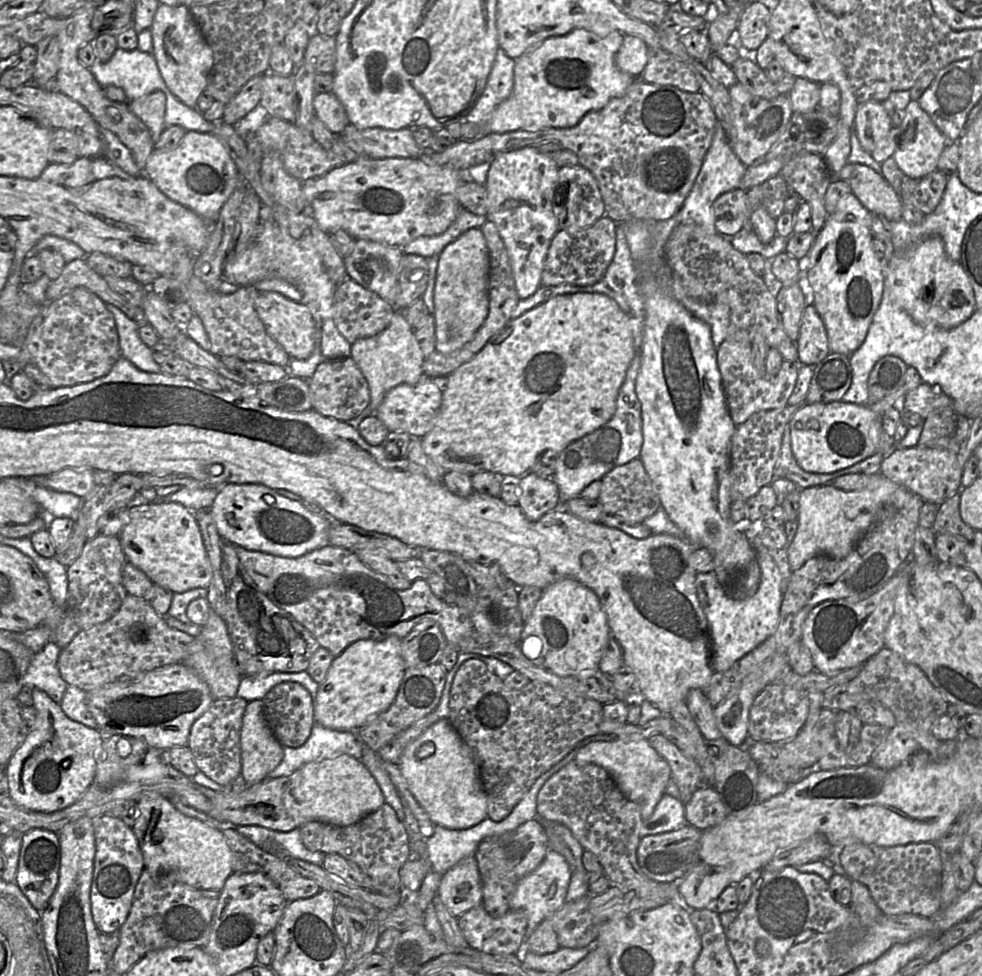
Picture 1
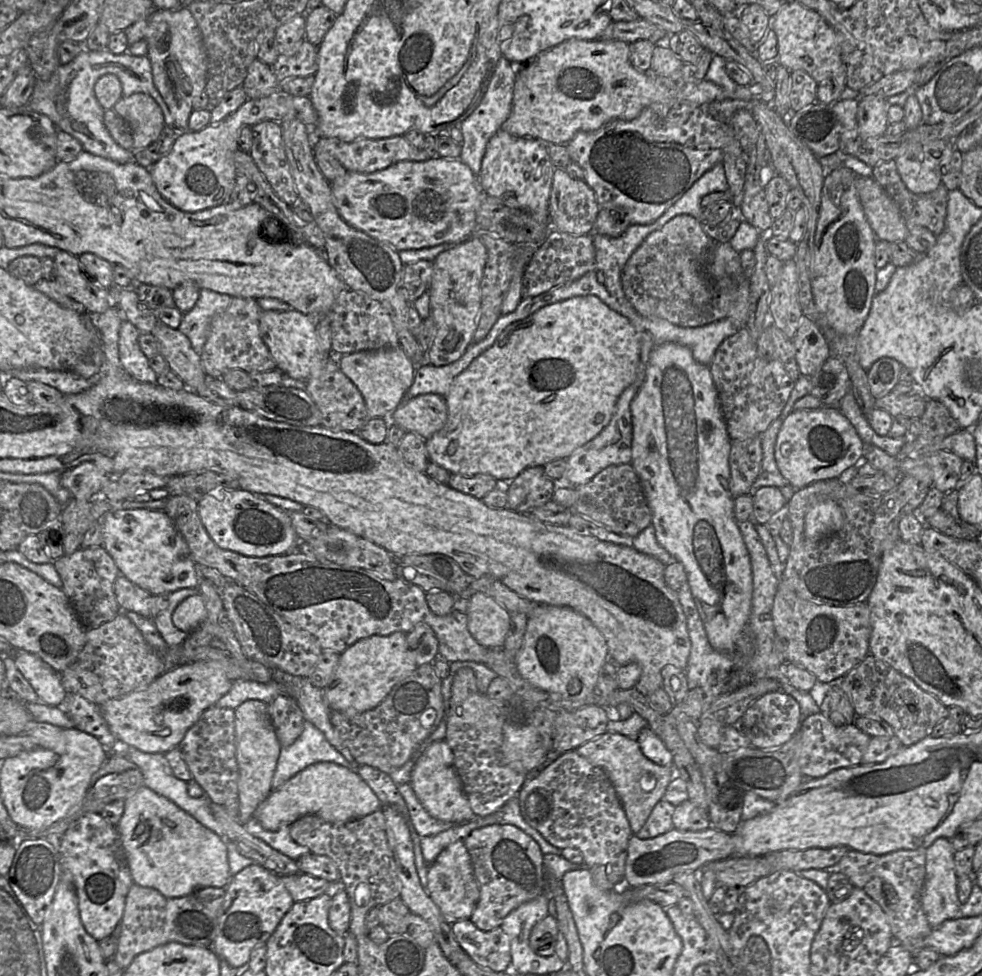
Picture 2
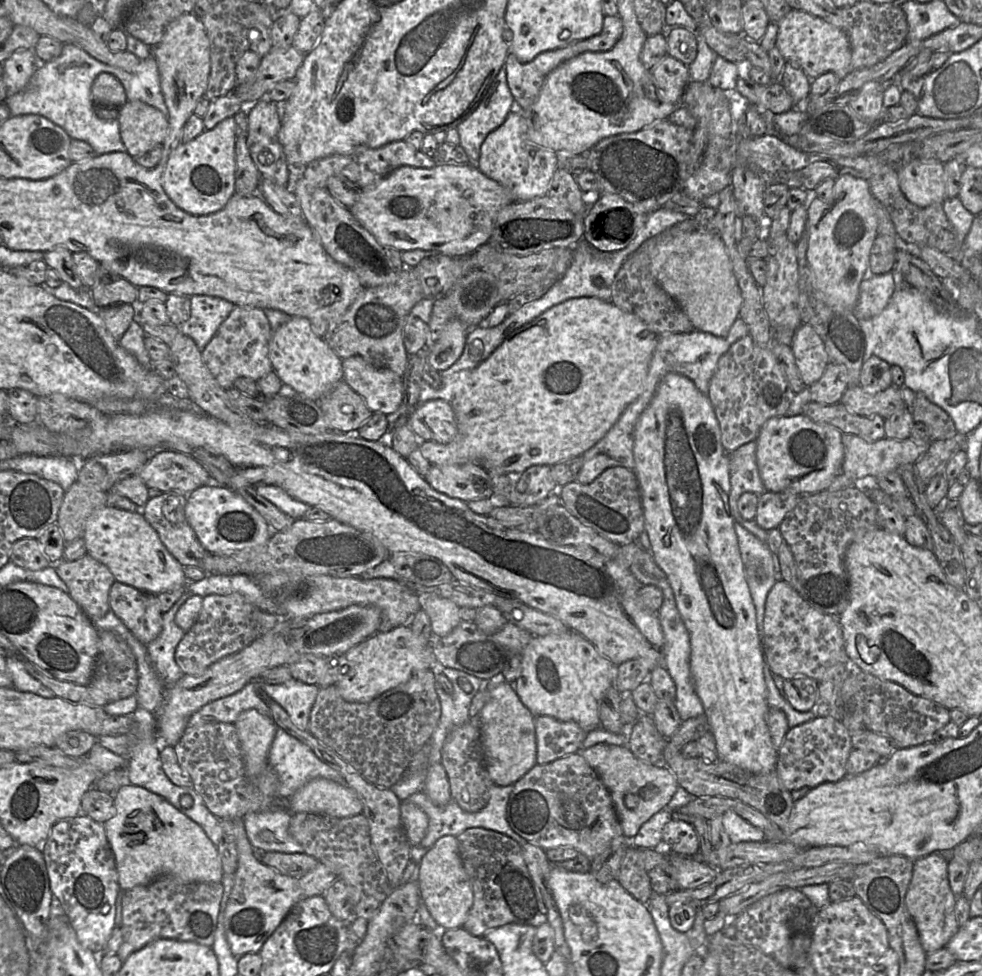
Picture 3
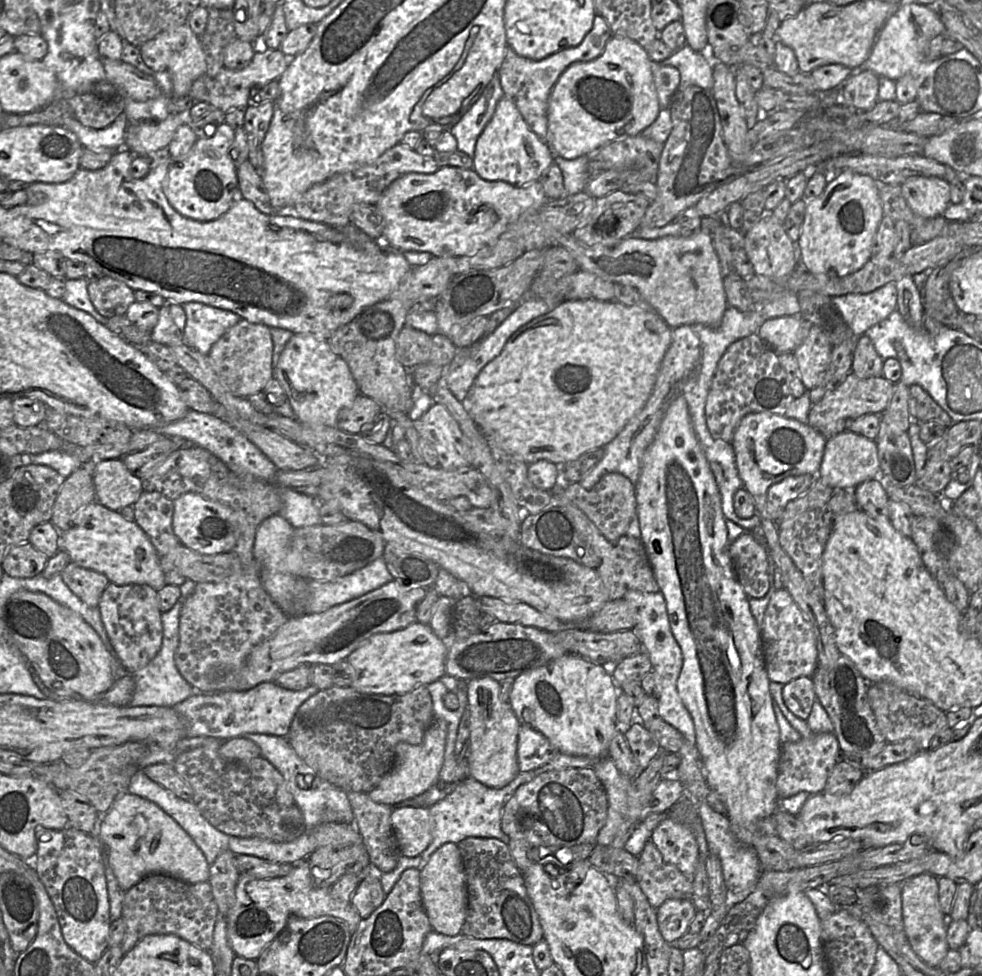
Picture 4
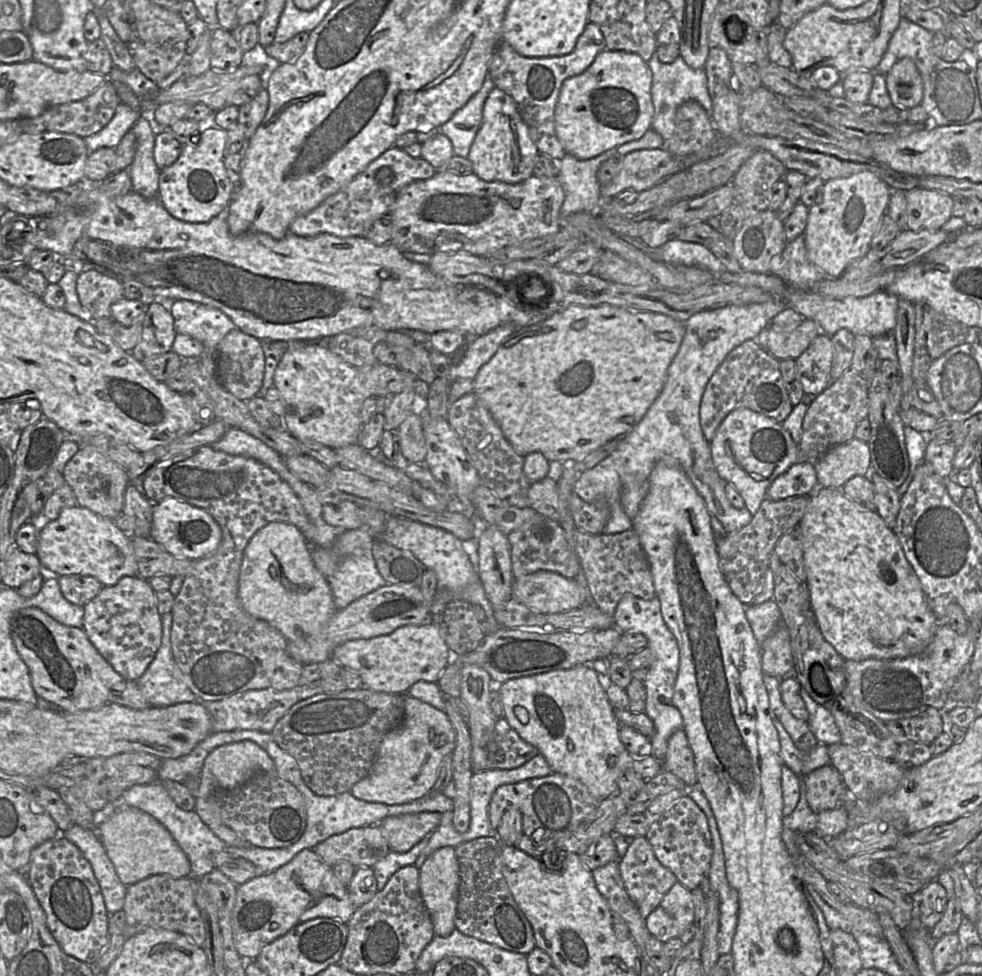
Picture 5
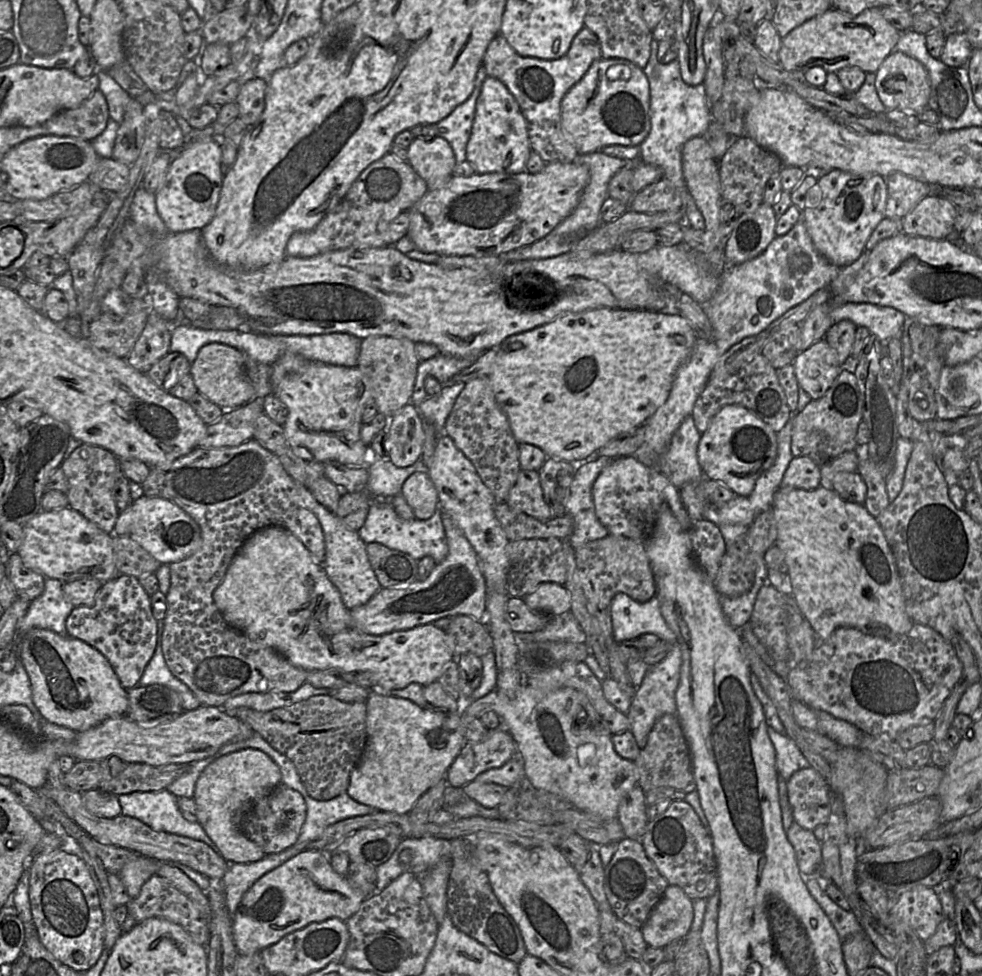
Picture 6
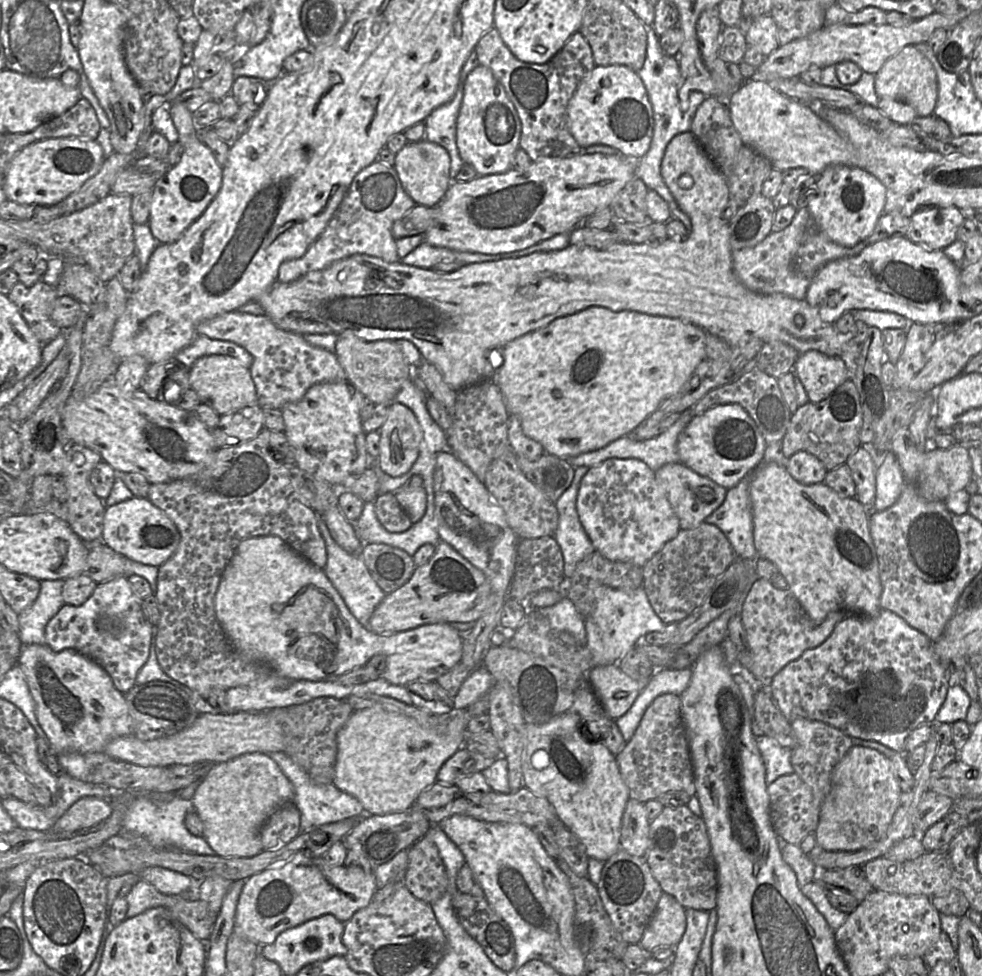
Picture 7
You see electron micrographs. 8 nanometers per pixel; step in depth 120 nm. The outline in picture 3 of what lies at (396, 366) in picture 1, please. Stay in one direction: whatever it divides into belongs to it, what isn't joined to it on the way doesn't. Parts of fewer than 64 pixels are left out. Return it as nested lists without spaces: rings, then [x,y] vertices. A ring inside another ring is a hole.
[[[361,356],[343,360],[344,381],[362,397],[372,413],[388,416],[395,413],[405,402],[405,379],[389,369],[376,368]]]

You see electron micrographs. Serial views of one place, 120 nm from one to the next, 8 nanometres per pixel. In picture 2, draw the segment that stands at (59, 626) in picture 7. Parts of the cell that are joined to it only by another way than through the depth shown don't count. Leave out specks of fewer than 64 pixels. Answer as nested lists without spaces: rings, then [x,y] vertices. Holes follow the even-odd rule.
[[[119,574],[114,583],[116,600],[122,611],[132,611],[145,618],[158,615],[154,595]]]

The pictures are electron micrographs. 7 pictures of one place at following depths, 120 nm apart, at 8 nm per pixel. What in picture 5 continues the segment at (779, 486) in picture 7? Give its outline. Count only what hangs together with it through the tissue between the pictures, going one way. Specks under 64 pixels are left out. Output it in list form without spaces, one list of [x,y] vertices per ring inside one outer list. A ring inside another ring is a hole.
[[[818,487],[811,493],[811,498],[803,517],[798,524],[802,534],[803,559],[806,570],[805,587],[810,607],[824,639],[845,659],[862,661],[866,659],[896,659],[923,653],[933,640],[938,621],[929,608],[919,580],[907,561],[900,542],[876,511],[863,509],[850,500],[841,488]]]

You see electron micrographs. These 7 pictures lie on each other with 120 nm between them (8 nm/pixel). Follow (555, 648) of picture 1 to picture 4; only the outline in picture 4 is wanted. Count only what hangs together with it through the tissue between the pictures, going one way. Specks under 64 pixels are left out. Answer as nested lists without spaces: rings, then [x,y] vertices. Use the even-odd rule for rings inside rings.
[[[566,653],[548,664],[522,673],[515,678],[509,695],[509,703],[521,725],[527,725],[522,717],[522,711],[528,708],[532,711],[531,728],[541,732],[559,752],[570,755],[583,755],[596,759],[603,758],[608,752],[610,742],[616,731],[616,691],[612,675],[608,674],[602,665],[589,661],[581,656]]]

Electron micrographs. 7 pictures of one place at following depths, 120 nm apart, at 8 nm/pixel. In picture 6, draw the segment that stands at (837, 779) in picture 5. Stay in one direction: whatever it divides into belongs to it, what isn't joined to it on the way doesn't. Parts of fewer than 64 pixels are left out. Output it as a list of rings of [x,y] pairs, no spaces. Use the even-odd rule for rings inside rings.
[[[809,766],[794,772],[787,780],[787,791],[793,822],[811,831],[818,825],[828,822],[830,814],[830,789],[825,779],[817,770]]]

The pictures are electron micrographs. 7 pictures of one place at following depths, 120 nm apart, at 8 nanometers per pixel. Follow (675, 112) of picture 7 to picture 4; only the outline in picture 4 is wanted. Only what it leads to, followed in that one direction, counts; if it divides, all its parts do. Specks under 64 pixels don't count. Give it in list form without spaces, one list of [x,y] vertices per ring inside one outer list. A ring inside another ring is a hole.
[[[684,45],[681,49],[674,51],[669,58],[656,63],[656,65],[669,65],[679,70],[680,82],[677,94],[690,85],[712,89],[714,61],[710,58],[708,50],[696,52],[690,46]]]

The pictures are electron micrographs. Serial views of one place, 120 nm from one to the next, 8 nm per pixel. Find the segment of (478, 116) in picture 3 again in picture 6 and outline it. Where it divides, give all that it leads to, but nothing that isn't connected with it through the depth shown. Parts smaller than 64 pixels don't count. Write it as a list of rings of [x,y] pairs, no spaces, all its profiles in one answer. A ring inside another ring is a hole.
[[[481,65],[475,78],[474,91],[469,98],[436,124],[437,136],[451,145],[457,164],[466,161],[466,147],[472,131],[476,102],[486,77],[488,74]]]

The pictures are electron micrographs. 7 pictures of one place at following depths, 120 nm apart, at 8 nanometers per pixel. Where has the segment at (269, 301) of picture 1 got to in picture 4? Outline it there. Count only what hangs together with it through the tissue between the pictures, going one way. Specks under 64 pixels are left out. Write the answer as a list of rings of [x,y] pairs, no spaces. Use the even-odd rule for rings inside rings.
[[[293,334],[287,342],[274,370],[274,378],[280,383],[286,400],[293,409],[294,418],[304,425],[337,426],[337,416],[341,409],[350,406],[360,394],[358,385],[347,363],[335,353],[328,340],[311,334]]]

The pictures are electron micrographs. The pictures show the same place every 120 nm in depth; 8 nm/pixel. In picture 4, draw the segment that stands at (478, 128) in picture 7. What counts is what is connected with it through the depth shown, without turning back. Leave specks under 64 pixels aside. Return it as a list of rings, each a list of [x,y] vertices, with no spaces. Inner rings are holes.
[[[504,96],[477,140],[473,169],[484,180],[505,181],[515,187],[523,187],[540,180],[554,159],[555,154],[546,141],[530,129],[514,102]]]

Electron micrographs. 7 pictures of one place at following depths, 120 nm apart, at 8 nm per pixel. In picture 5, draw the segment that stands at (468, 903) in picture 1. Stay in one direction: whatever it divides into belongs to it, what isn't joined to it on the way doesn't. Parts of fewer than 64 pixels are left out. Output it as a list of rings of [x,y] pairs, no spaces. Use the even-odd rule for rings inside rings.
[[[443,847],[430,855],[419,869],[420,893],[432,920],[435,935],[446,937],[456,928],[454,919],[459,890],[459,866],[454,847]]]

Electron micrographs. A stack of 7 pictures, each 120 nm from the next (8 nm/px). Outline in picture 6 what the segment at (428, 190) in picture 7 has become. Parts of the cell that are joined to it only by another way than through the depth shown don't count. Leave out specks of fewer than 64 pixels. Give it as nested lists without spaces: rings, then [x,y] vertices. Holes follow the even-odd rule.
[[[415,138],[407,150],[407,162],[427,183],[428,189],[439,187],[453,175],[455,155],[444,138]]]

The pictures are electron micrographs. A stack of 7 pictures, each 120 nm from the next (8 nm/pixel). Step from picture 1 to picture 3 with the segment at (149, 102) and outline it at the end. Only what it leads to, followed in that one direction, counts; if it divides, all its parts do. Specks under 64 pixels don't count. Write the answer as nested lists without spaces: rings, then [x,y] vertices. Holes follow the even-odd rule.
[[[140,100],[126,101],[119,108],[120,133],[127,152],[138,157],[162,145],[168,133],[168,118]]]

